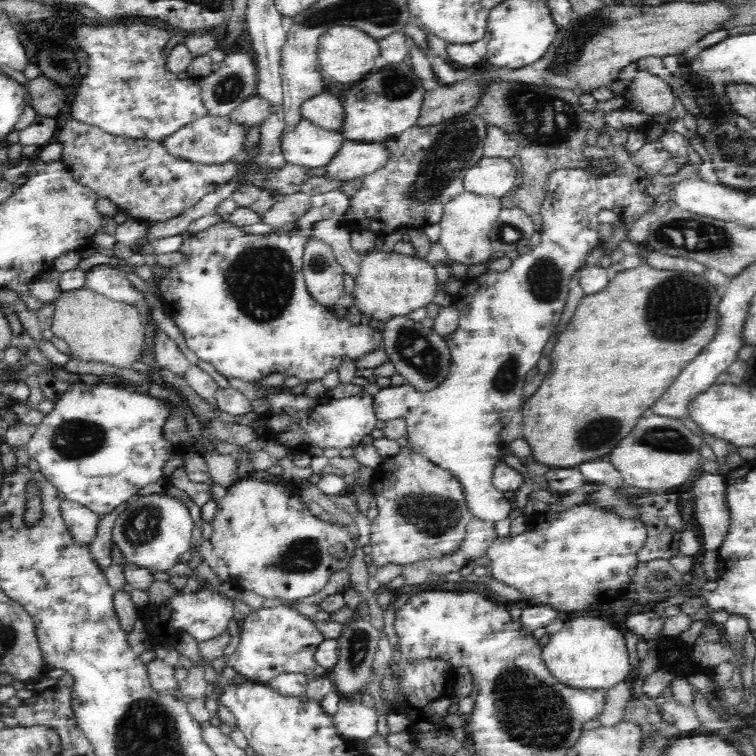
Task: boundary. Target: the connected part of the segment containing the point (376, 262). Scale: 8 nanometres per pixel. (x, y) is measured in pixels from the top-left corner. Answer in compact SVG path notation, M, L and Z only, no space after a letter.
M372 251L361 257L353 279L354 291L351 295L354 308L365 318L370 318L369 322L373 325L391 321L392 318L410 316L413 310L432 302L439 290L435 267L420 257L410 258L394 251Z

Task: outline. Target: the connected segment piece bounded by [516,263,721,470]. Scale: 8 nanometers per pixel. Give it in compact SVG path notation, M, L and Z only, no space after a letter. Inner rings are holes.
M642 263L637 268L626 269L616 274L600 292L582 298L577 304L574 314L570 316L564 332L560 334L552 356L556 356L556 366L544 374L538 388L532 392L532 396L526 398L524 406L518 412L517 420L521 425L520 439L529 448L527 460L531 464L537 464L544 468L556 470L570 470L578 468L586 462L598 462L602 456L610 454L614 447L632 430L640 414L646 412L646 408L653 405L664 396L668 388L676 380L677 376L700 352L700 349L713 337L716 330L716 307L720 298L721 289L715 288L708 281L690 272L656 269L650 264ZM686 310L692 312L692 316L686 314Z

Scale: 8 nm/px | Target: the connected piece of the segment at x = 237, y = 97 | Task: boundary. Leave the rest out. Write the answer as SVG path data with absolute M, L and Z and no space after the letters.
M227 50L224 60L219 62L217 69L198 84L208 115L228 116L244 100L257 96L257 66L254 55L244 52L244 50Z

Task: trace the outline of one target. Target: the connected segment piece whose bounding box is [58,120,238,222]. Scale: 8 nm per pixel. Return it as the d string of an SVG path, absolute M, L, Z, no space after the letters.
M74 120L64 122L58 133L60 138L64 138L66 146L60 163L64 165L72 180L94 191L97 198L108 198L117 205L119 212L124 212L129 219L140 222L162 222L173 218L198 202L201 196L216 188L218 184L229 179L238 168L238 164L230 161L224 164L195 164L172 157L172 154L164 151L160 142L147 138L133 139L107 134L94 126Z

